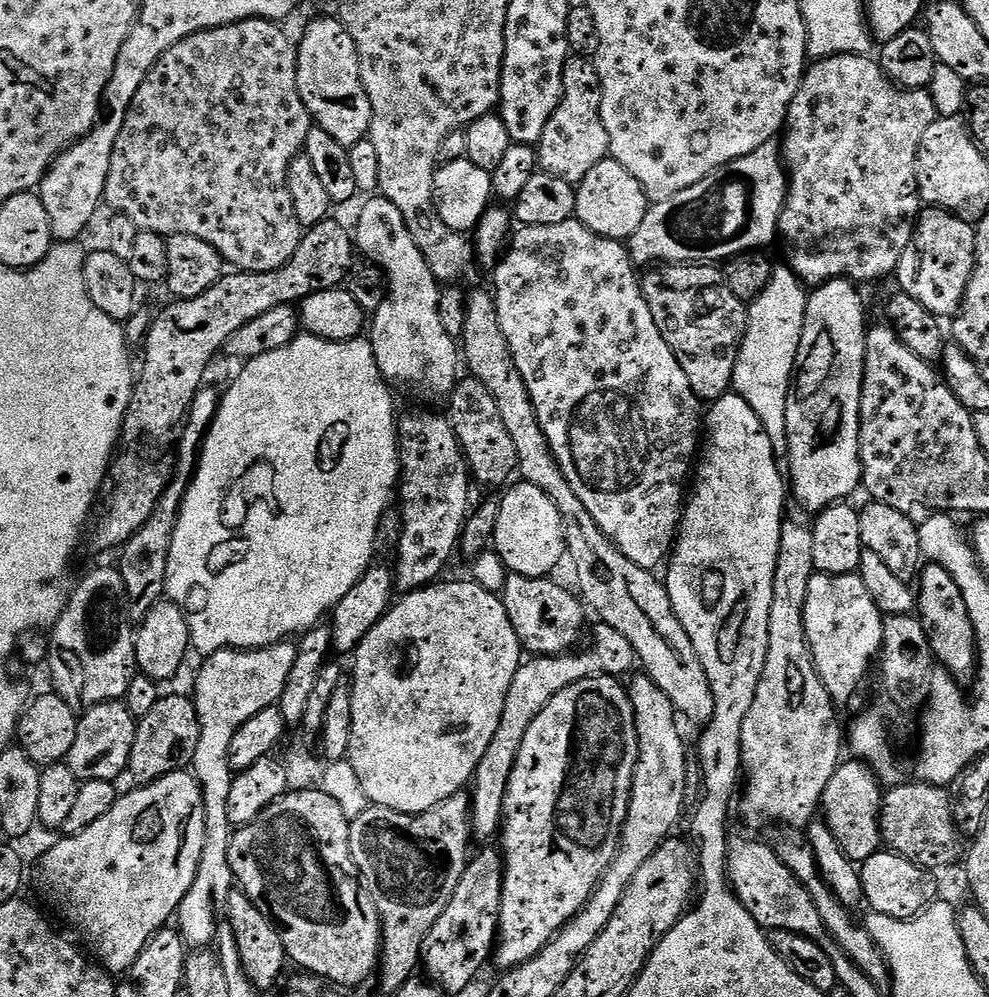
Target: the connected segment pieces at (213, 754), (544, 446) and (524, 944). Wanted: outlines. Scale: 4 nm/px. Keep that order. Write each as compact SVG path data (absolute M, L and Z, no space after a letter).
M292 642L247 650L224 648L207 657L196 676L194 699L200 733L198 750L194 750L190 771L202 790L206 838L196 877L186 898L182 898L178 913L178 931L189 949L207 949L215 941L222 906L227 905L228 896L234 891L230 870L230 842L234 825L230 822L230 814L226 814L234 775L230 766L230 742L234 738L234 730L238 730L242 722L254 718L258 710L266 710L279 701L282 690L286 690L286 678L290 678L295 657L296 644Z
M476 288L466 296L466 330L462 337L462 360L470 376L482 382L498 404L503 424L510 432L517 451L518 472L523 483L538 486L558 506L564 527L564 547L567 559L576 567L576 580L580 583L579 595L589 609L597 612L605 624L614 626L634 646L636 658L643 675L652 679L654 686L670 698L677 713L685 721L693 720L704 726L714 714L714 694L708 685L706 670L694 650L694 642L682 630L682 622L674 614L674 606L668 597L668 589L655 580L649 569L638 566L626 558L602 534L598 522L590 518L590 510L582 506L578 494L566 482L558 462L548 445L546 434L536 417L526 382L514 366L506 334L502 334L502 322L498 322L496 297L491 291Z
M599 676L583 680L574 686L566 686L566 690L562 690L562 694L550 698L546 710L542 710L542 714L538 714L538 718L534 718L534 722L530 722L530 730L526 730L526 738L522 738L522 750L518 750L518 758L514 762L514 770L510 774L510 786L506 786L506 802L502 821L504 885L500 903L500 927L494 945L494 964L496 960L500 970L517 968L530 962L530 958L538 955L584 909L586 902L594 894L594 890L600 884L606 870L614 862L616 851L620 845L620 832L626 822L637 758L638 738L634 726L634 710L630 706L627 687L615 676Z

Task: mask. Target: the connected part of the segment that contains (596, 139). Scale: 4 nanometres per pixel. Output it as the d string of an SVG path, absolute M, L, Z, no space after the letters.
M569 55L562 70L562 94L550 122L546 122L546 130L542 130L542 138L536 148L536 159L539 171L550 174L554 178L562 178L562 182L579 186L582 178L598 166L598 162L609 159L608 135L606 126L602 126L602 82L598 78L595 59L587 56Z

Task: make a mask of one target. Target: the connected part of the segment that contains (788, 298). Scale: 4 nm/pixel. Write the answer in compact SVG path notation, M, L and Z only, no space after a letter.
M773 267L766 290L748 308L748 329L736 359L732 388L737 396L750 402L750 410L758 414L766 434L770 434L772 449L777 457L788 455L786 434L786 402L788 389L796 371L796 351L800 345L802 326L806 318L809 293L792 269Z

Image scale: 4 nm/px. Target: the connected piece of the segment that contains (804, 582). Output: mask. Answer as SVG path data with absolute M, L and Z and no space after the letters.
M796 510L793 516L785 515L780 526L766 666L750 714L742 722L740 739L740 762L746 777L742 788L745 818L785 820L792 830L807 829L817 819L826 786L842 763L840 743L846 740L845 729L840 729L836 717L838 705L822 686L806 638L806 594L814 574L814 534L807 518L803 511Z

